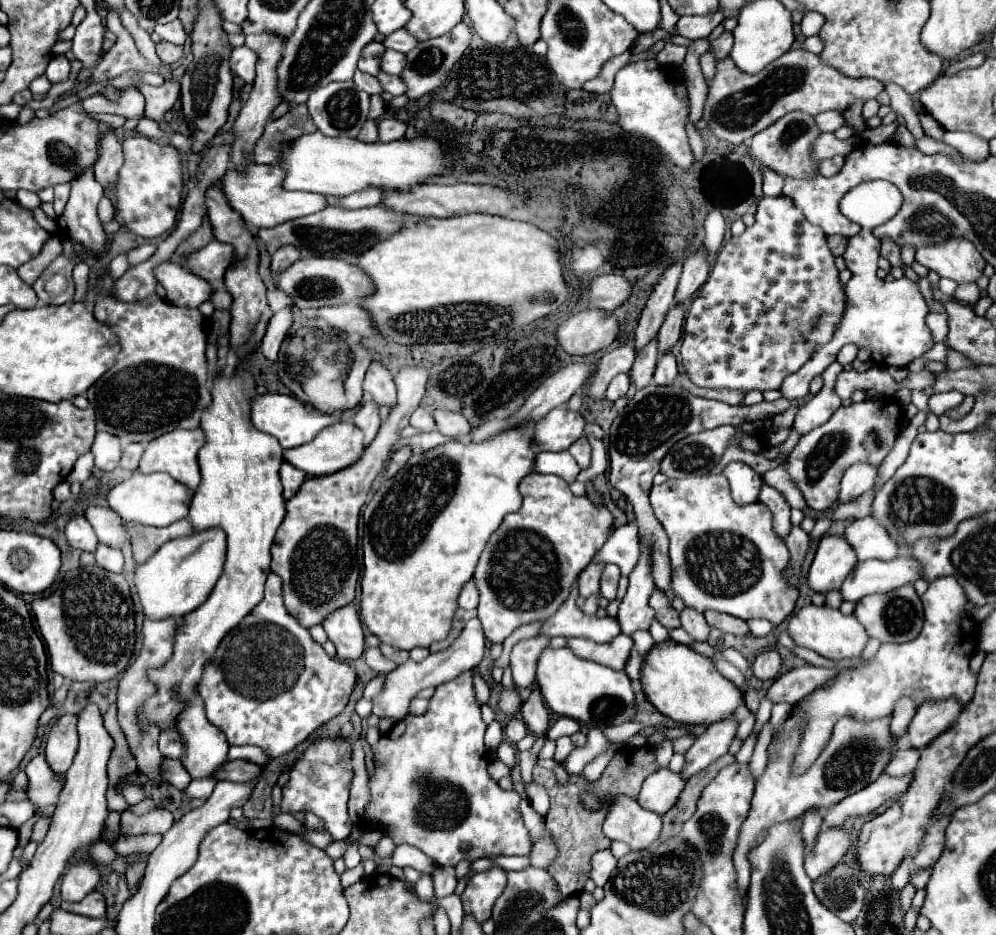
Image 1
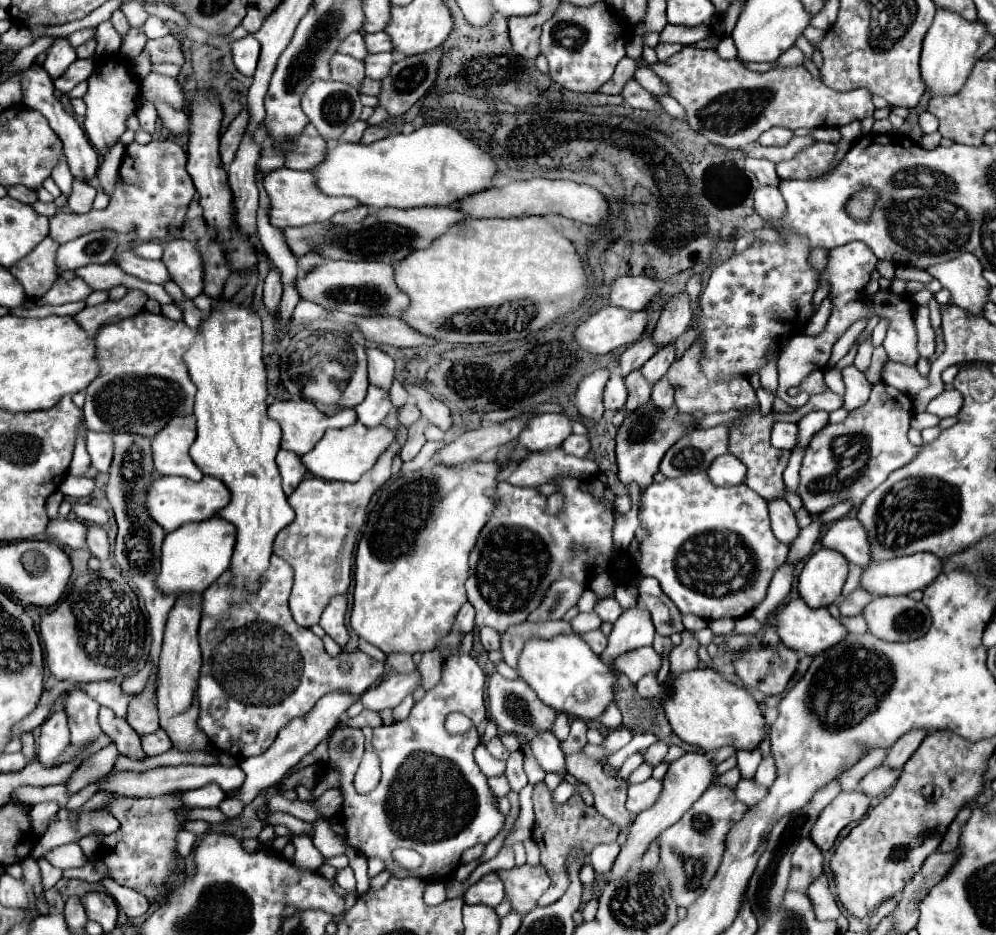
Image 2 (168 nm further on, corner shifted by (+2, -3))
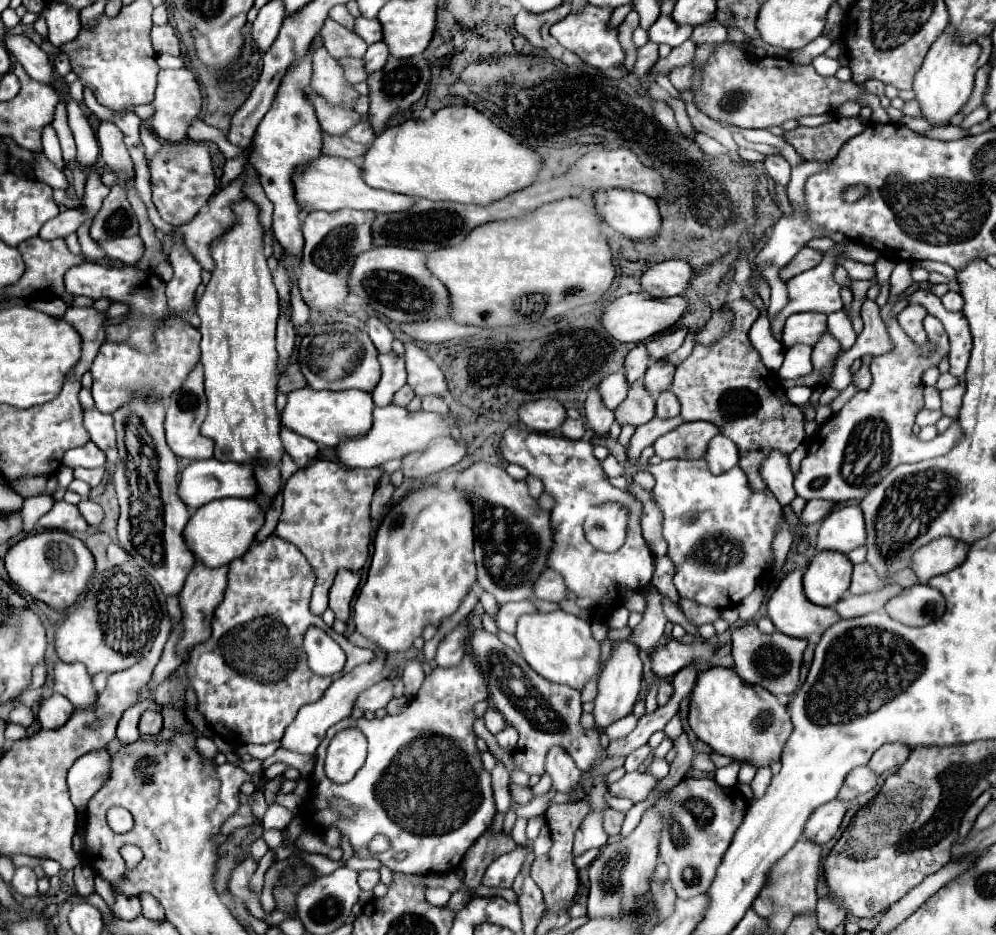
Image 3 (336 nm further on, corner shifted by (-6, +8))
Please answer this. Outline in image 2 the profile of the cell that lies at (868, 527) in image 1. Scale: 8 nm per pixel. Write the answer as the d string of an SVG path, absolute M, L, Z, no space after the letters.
M843 517L835 521L823 535L821 543L825 549L833 549L841 553L851 565L865 567L871 561L865 529L853 517Z

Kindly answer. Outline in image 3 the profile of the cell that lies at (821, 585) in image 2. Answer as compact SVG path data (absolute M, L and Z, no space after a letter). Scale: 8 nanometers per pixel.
M823 550L803 574L805 596L819 606L833 606L849 588L853 564L847 554Z

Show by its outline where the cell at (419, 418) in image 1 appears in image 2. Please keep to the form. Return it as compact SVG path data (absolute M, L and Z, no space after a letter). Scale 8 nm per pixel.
M405 403L403 407L399 407L397 409L397 419L399 419L399 423L403 423L403 425L413 425L413 421L417 421L421 417L421 413L417 411L417 407L413 405L413 403Z

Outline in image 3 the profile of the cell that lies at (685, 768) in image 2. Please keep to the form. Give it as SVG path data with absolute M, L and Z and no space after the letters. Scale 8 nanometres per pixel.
M661 790L655 798L655 804L643 814L639 826L623 840L615 840L607 844L601 854L589 866L589 902L587 914L589 918L597 916L617 916L623 910L633 910L637 898L641 898L649 890L649 878L657 864L657 832L661 830L661 812L657 810L657 802L667 798L669 790Z

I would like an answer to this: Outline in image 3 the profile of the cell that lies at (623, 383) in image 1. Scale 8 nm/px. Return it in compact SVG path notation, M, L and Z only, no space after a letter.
M615 372L613 376L607 376L605 380L601 380L599 384L599 394L605 406L611 410L615 410L627 398L627 392L629 392L629 382L625 380L623 372Z

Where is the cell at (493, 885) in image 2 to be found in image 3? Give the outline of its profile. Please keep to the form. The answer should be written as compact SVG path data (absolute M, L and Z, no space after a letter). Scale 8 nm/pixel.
M517 848L509 854L499 856L495 862L489 864L485 876L483 876L483 884L485 886L493 886L493 888L511 888L515 876L521 870L521 864L525 860L527 850Z

